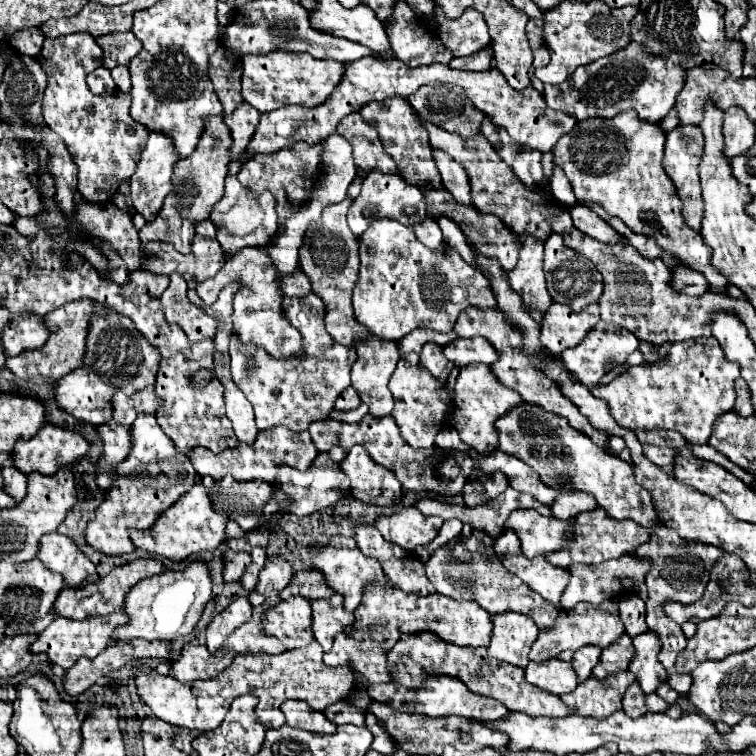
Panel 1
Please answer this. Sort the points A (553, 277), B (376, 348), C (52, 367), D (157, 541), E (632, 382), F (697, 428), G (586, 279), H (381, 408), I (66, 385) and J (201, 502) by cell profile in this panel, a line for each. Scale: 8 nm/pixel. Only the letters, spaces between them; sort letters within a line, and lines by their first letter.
A G
B H
C
D J
E F
I

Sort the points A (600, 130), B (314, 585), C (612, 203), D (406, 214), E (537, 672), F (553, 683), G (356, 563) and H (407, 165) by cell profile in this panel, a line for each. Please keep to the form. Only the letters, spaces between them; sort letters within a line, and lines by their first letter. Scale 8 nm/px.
A C
B
D
E F
G
H

